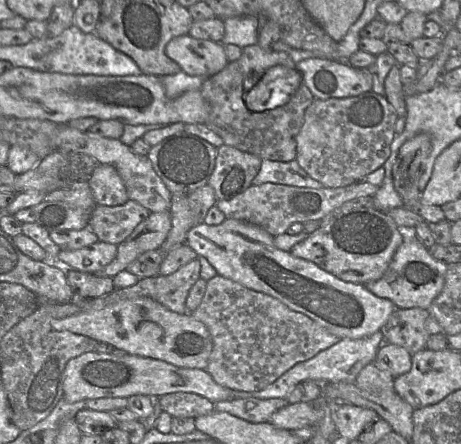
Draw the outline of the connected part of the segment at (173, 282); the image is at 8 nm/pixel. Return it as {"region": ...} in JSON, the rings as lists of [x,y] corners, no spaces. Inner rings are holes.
{"region":[[[194,259],[170,275],[140,278],[129,287],[114,288],[98,297],[108,303],[135,297],[149,297],[178,314],[189,314],[186,299],[191,287],[200,279],[200,263]]]}

